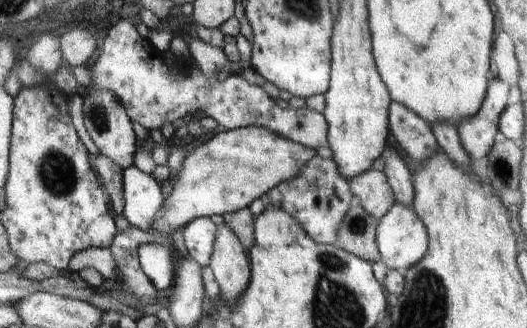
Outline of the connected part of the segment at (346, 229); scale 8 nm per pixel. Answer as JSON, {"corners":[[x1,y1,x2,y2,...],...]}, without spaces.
{"corners":[[361,204,350,205,337,229,336,243,339,248,365,258,365,261,377,262,382,259,376,239,378,227,379,221]]}

